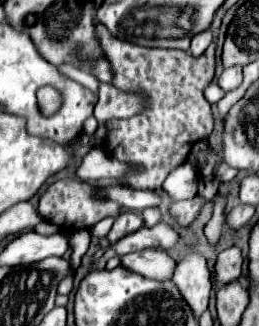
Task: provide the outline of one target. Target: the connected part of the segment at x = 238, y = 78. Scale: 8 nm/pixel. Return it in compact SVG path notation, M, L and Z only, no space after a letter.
M229 67L223 71L223 75L219 77L219 87L227 93L227 91L233 91L241 85L243 81L243 75L241 75L241 67Z

